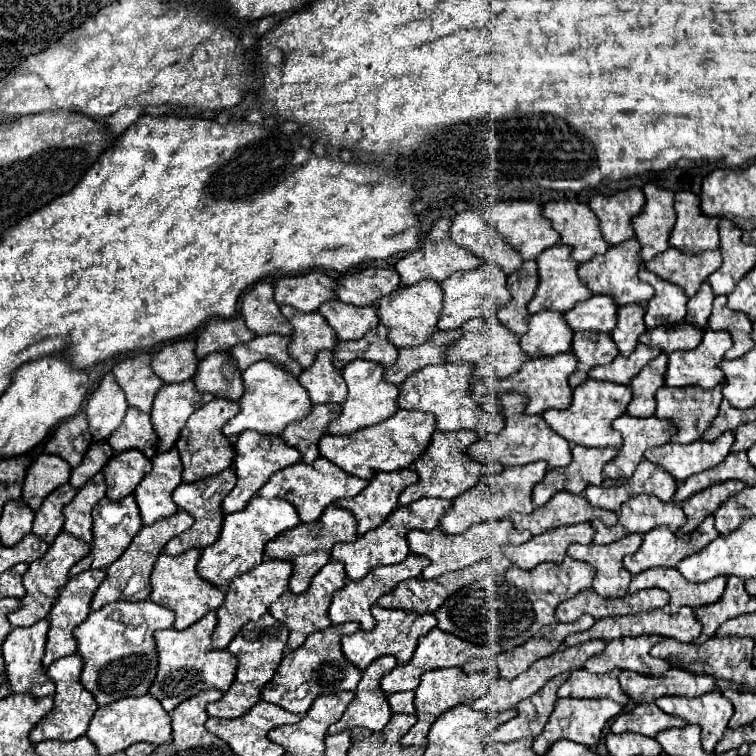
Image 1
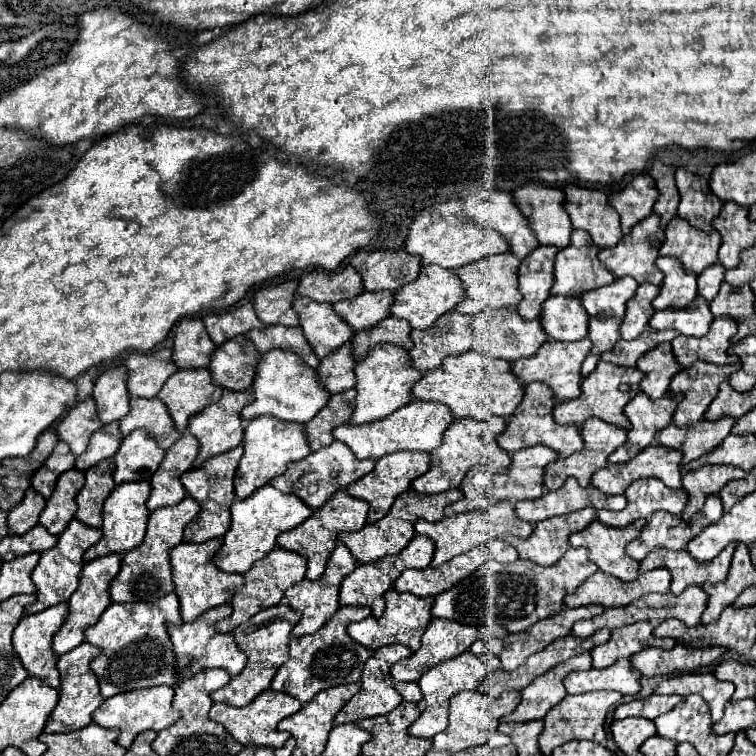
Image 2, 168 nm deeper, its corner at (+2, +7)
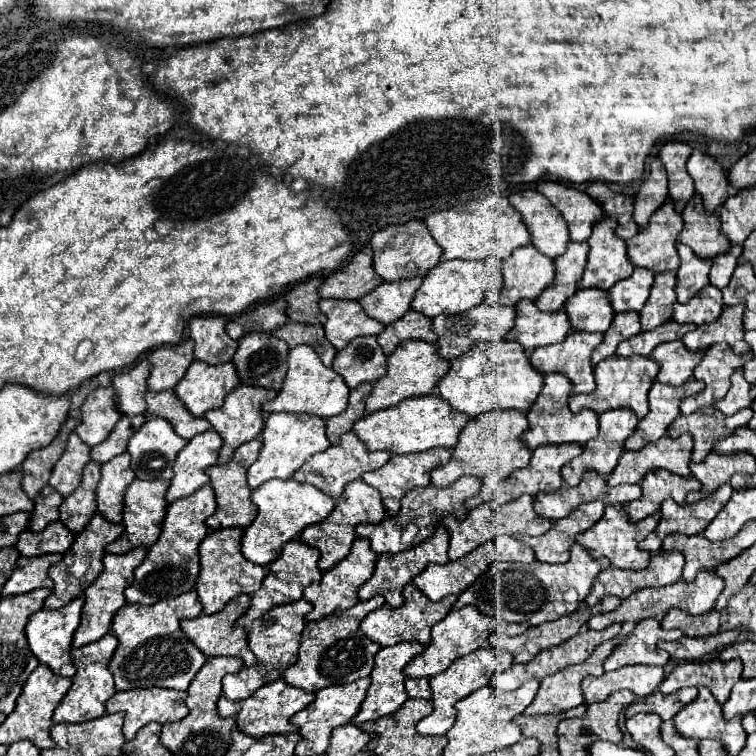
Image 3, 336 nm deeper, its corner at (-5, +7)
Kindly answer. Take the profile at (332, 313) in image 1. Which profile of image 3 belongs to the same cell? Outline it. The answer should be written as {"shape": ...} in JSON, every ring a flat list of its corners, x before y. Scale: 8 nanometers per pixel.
{"shape":[[401,279,393,283,381,283,377,289,367,293,359,303,365,313,385,325,401,319,405,311,411,309,415,291,419,289,421,279]]}

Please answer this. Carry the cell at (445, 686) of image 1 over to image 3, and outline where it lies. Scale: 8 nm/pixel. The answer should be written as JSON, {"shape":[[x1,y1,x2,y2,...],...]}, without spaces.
{"shape":[[481,647,475,653,469,653,461,659,457,659,453,665,449,665,449,669,445,669,443,673,431,677,431,691,433,691,433,713,427,715,423,721,417,723,417,731,421,735,445,735,449,731,449,727,455,723,455,703,463,697,467,697,469,693,473,693,475,689,487,685,493,677,493,673,509,669,513,665,513,655,497,649,497,647]]}

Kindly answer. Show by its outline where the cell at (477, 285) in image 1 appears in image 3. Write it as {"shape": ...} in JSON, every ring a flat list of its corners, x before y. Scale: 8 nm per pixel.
{"shape":[[527,245,515,249,503,261,505,287,501,305,517,305,521,299,537,299,543,289,555,279,555,259]]}

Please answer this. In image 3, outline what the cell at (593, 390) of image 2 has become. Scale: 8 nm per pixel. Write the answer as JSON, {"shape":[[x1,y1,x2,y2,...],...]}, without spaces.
{"shape":[[611,355,607,359,603,359,597,367,595,367,595,381,597,381,597,389,593,393,587,395,571,395,569,397,569,409,571,411,581,411,583,407,589,407,597,413,609,411,609,409,619,409,619,407,631,407,639,419,643,419,649,411,649,403,647,403,647,391,651,389,651,385,655,383,655,377,659,373,659,365,655,361,651,361,651,357,619,357,619,355]]}

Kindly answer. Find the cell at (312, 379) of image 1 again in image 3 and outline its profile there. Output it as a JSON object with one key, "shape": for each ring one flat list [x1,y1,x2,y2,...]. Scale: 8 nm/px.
{"shape":[[355,337,345,349,335,355,333,369,355,389,363,381,377,381,387,371,387,355,381,351,377,337]]}

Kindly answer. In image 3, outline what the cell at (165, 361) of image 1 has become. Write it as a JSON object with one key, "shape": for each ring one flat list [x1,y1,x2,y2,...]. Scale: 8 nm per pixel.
{"shape":[[193,317,189,321,189,333,195,341,195,359,213,365,233,359,237,341,227,337,225,325,225,317]]}

